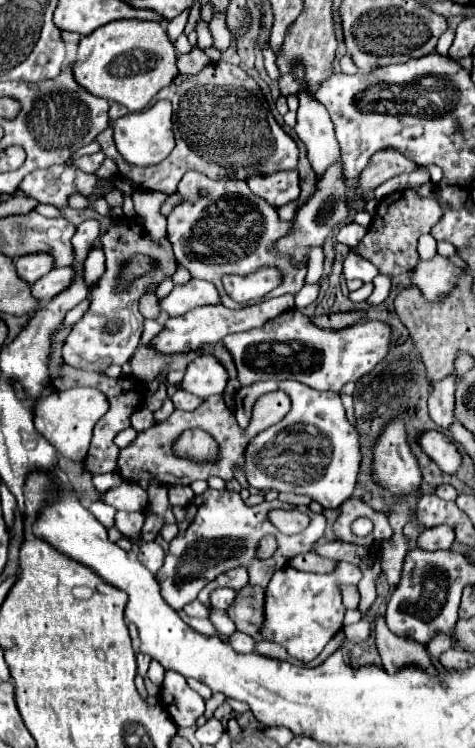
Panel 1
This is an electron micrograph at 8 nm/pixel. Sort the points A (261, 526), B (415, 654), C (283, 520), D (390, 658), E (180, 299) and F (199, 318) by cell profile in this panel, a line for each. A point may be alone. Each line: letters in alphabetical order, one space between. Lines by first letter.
A
B D
C
E
F

